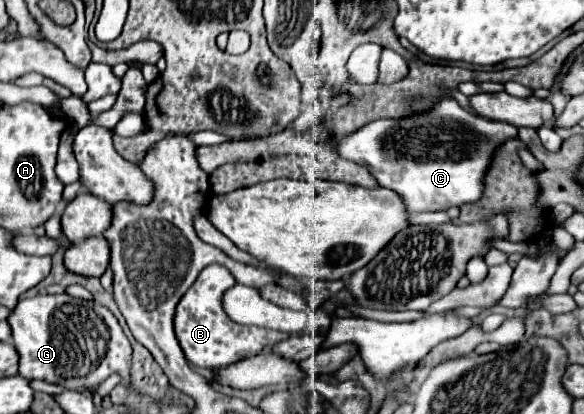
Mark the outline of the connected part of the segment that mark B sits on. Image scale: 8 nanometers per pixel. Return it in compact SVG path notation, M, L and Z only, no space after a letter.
M222 265L206 267L198 275L194 285L186 291L186 295L180 299L180 303L176 305L176 313L174 313L176 339L178 339L186 359L196 367L218 369L218 367L236 363L242 357L258 355L266 345L274 345L274 343L286 339L286 333L262 329L256 325L240 325L240 323L234 323L226 315L226 311L222 307L222 297L234 285L236 285L236 281L230 275L230 271L226 271L226 267L222 267Z

